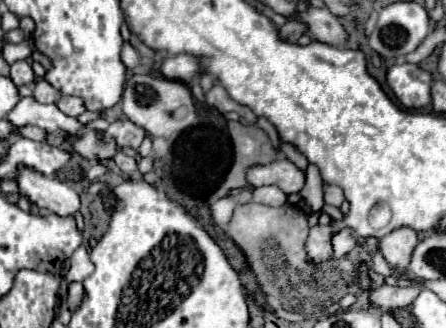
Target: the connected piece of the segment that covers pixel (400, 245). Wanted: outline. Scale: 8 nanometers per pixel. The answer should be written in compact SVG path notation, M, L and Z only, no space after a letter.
M399 227L391 231L379 243L385 261L399 273L409 271L409 257L413 255L415 245L417 245L417 233L409 227Z

